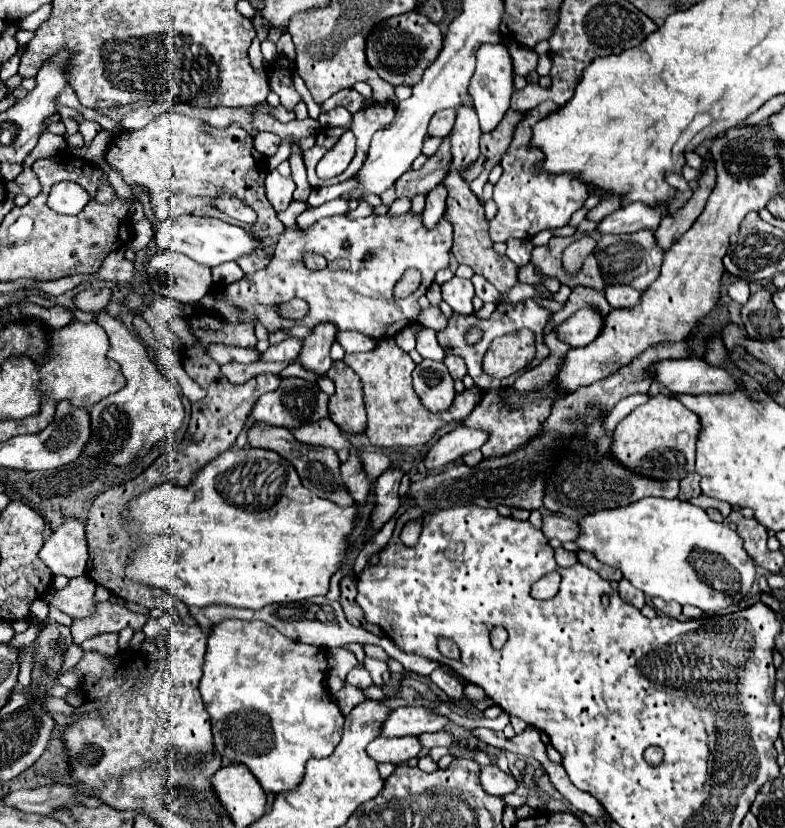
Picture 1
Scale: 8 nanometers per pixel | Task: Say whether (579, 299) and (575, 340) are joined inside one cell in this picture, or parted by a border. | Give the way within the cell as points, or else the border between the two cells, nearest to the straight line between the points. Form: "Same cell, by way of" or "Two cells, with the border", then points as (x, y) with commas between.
Two cells, with the border (557, 325), (566, 321), (579, 309), (598, 309), (605, 316)

